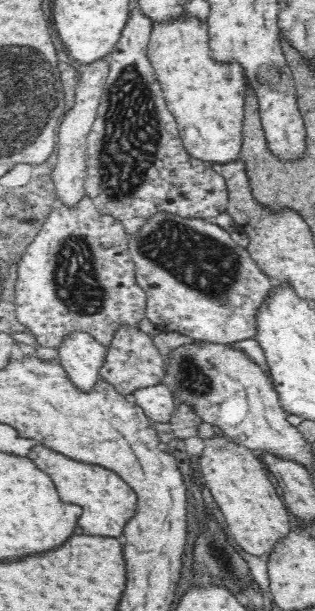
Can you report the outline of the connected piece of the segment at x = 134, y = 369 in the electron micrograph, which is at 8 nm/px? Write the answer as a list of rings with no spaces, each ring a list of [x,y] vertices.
[[[120,326],[107,347],[107,354],[100,367],[100,377],[110,383],[115,391],[127,396],[138,389],[154,387],[161,384],[165,371],[165,358],[152,341],[153,336],[142,332],[134,326]]]

